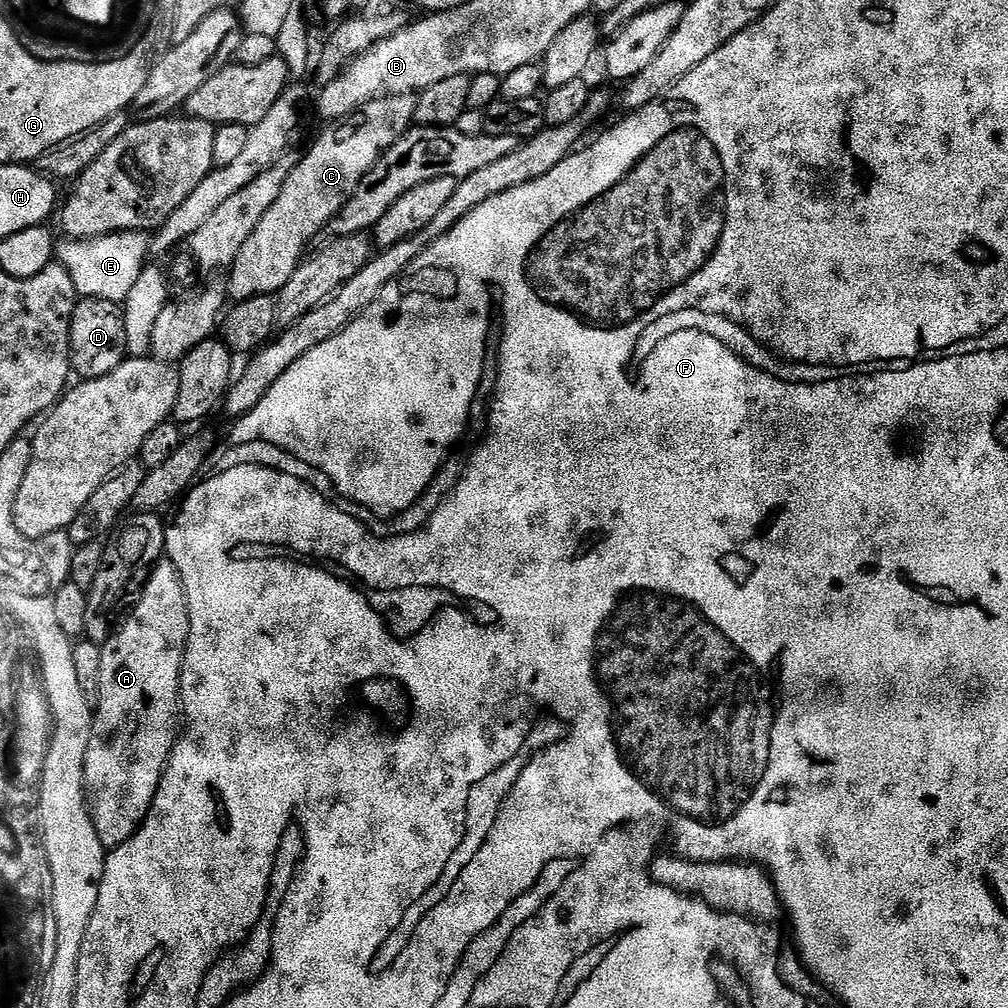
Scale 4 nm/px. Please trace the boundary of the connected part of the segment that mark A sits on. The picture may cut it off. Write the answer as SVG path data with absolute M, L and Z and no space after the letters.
M161 558L152 565L143 584L144 593L132 617L117 632L115 629L102 645L104 653L100 695L94 704L92 737L84 763L84 794L87 797L88 813L92 815L98 838L105 850L122 846L122 842L126 842L139 830L140 823L154 802L154 794L178 736L177 721L175 724L172 719L178 716L180 668L184 664L184 645L188 643L186 590L174 562L167 558Z

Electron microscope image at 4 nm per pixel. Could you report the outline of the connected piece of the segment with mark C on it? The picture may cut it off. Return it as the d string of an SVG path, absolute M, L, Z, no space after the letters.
M411 95L381 96L378 100L369 101L343 122L325 127L328 129L309 146L308 153L297 159L282 186L282 194L278 194L274 206L270 206L270 210L262 214L262 222L258 222L254 234L246 238L246 246L238 250L238 258L234 258L227 273L229 274L228 280L226 279L227 295L236 302L249 300L255 296L275 297L276 293L282 290L282 286L286 286L300 261L305 259L309 251L308 243L323 228L327 229L331 225L333 218L342 210L342 206L346 206L348 199L358 190L360 179L376 165L378 158L382 158L382 154L386 154L386 150L390 150L390 146L394 146L394 142L398 142L398 138L402 138L404 133L413 127L415 115L416 100Z

